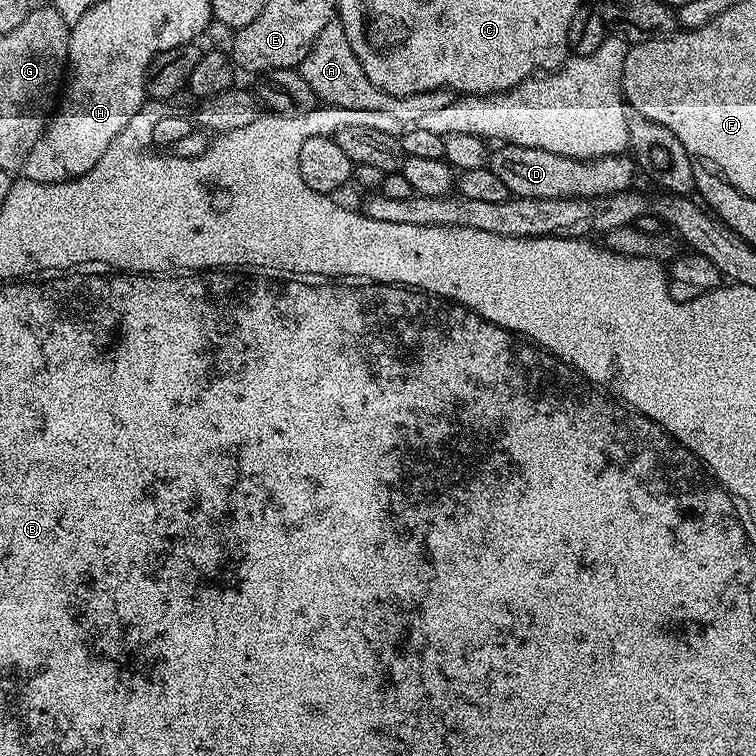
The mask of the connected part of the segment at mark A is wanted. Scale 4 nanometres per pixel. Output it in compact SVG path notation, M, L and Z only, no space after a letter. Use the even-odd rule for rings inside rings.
M332 19L318 34L314 46L306 54L299 69L302 78L314 90L317 101L324 106L338 106L346 110L383 110L400 120L401 125L416 126L422 118L426 118L431 112L435 112L454 102L457 93L450 88L439 88L438 90L426 90L409 96L395 96L386 94L370 78L366 78L366 70L362 70L362 62L358 62L358 54L350 46L346 38L346 30L340 25L339 19Z

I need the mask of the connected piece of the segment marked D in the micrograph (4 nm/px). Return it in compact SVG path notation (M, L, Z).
M501 143L488 153L487 167L506 185L506 190L516 198L590 198L626 192L633 187L632 179L638 176L633 157L628 154L609 156L585 162L571 160L562 154L550 154L550 150L538 150L534 146Z

